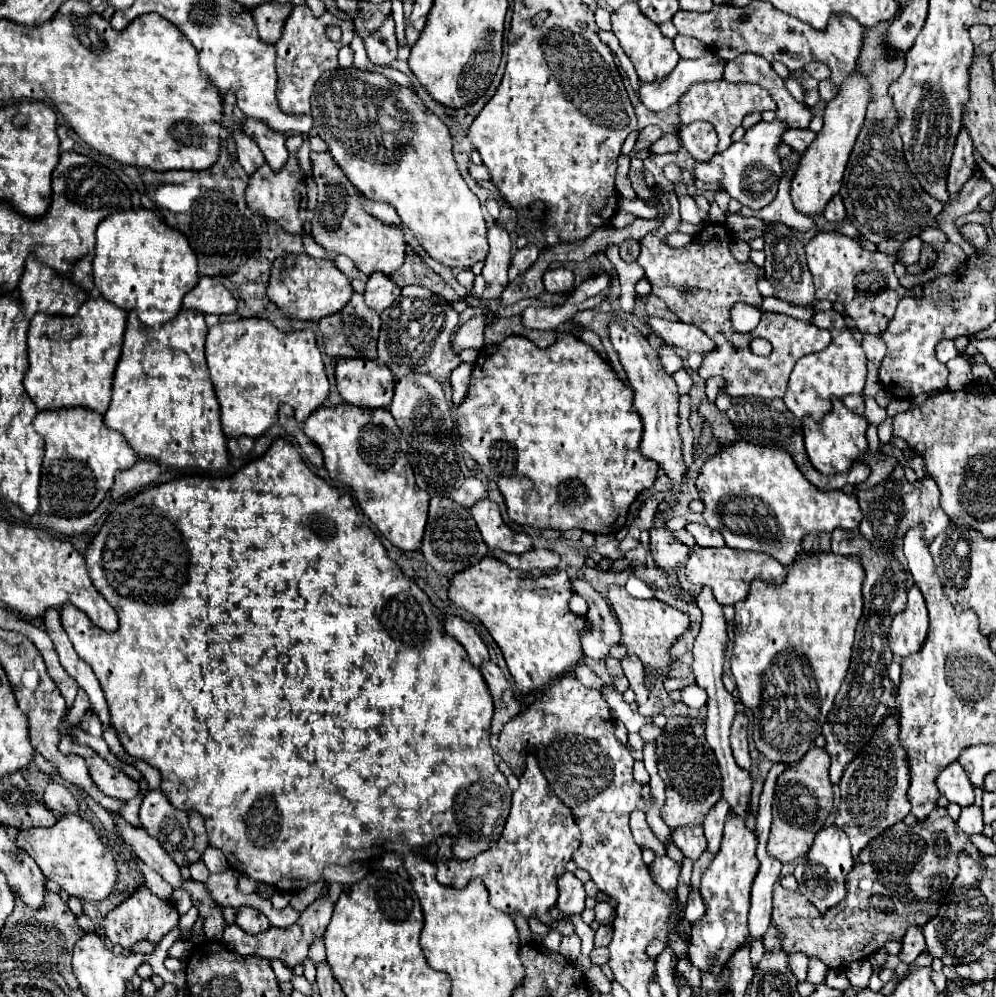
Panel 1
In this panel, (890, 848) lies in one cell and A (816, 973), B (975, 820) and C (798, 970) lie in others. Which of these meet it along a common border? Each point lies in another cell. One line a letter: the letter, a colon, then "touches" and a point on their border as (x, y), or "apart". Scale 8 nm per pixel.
A: touches (821, 961)
B: touches (961, 828)
C: touches (800, 952)

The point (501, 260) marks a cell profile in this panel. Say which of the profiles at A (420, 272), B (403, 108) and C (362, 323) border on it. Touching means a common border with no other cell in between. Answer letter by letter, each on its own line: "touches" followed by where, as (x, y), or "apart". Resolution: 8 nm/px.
A: apart
B: touches (488, 244)
C: apart

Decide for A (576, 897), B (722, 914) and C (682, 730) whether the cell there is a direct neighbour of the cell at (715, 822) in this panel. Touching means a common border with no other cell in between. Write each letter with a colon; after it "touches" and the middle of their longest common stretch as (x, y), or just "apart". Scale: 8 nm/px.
A: apart
B: touches (722, 832)
C: touches (709, 811)

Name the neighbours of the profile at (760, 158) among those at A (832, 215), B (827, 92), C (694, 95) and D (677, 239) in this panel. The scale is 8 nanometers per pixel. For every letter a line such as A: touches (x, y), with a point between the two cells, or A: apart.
A: apart
B: apart
C: touches (724, 149)
D: apart

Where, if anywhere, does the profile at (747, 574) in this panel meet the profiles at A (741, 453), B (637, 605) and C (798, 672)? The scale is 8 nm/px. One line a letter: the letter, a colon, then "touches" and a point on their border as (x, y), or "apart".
A: touches (757, 551)
B: apart
C: touches (765, 581)

